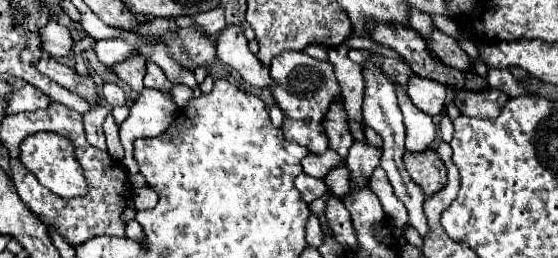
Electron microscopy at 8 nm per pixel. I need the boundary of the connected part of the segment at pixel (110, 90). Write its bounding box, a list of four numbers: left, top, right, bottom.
[102,84,126,106]

